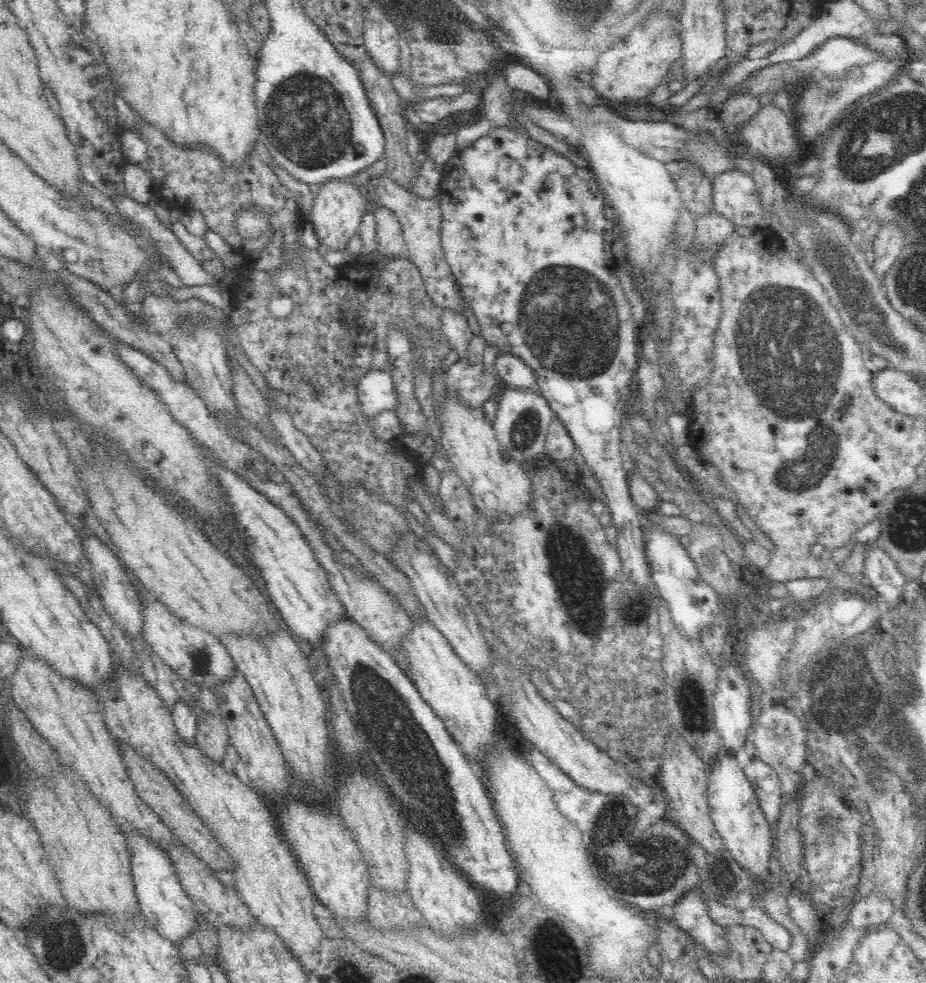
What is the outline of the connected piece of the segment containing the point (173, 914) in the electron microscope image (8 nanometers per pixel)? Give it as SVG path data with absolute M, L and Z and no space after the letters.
M120 825L120 828L129 856L132 886L134 886L135 897L140 902L140 912L158 927L160 934L165 934L169 939L177 942L190 930L196 914L196 907L186 895L185 887L178 878L177 867L156 838L150 838L147 832L138 830L137 827Z

